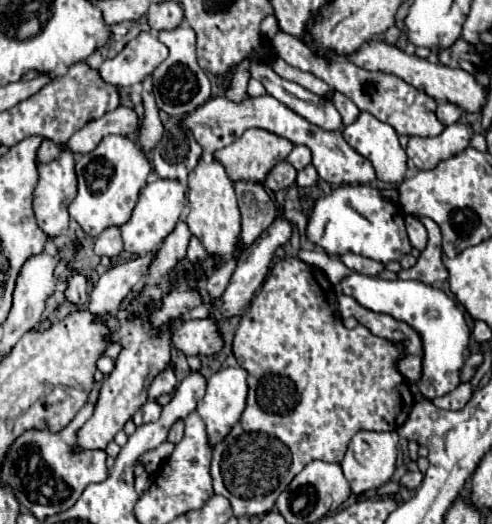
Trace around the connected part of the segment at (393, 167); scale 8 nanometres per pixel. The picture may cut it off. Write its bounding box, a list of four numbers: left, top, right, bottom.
[341,111,407,185]

